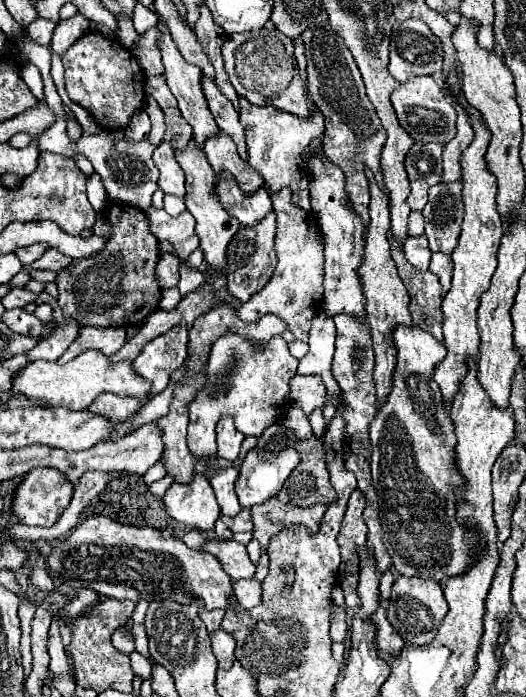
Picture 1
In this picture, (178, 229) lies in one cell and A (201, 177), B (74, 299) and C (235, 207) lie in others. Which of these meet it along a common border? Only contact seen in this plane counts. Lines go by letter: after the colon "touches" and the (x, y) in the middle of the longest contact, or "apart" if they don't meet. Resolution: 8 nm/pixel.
A: touches (195, 226)
B: touches (149, 227)
C: apart

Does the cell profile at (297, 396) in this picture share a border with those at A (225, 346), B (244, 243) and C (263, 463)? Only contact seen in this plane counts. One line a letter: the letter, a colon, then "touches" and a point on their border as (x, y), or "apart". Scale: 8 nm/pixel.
A: touches (289, 388)
B: apart
C: apart

